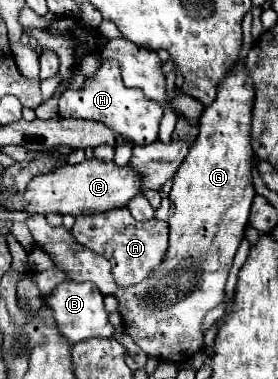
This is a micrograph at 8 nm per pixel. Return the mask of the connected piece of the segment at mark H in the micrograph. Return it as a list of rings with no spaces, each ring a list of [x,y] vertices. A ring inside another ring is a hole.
[[[103,63],[95,77],[87,79],[83,89],[67,89],[59,99],[61,117],[79,117],[105,123],[111,131],[133,145],[149,145],[157,141],[161,113],[161,105],[153,99],[147,99],[143,91],[123,87],[123,81],[119,79],[119,67],[115,67],[115,63]]]

